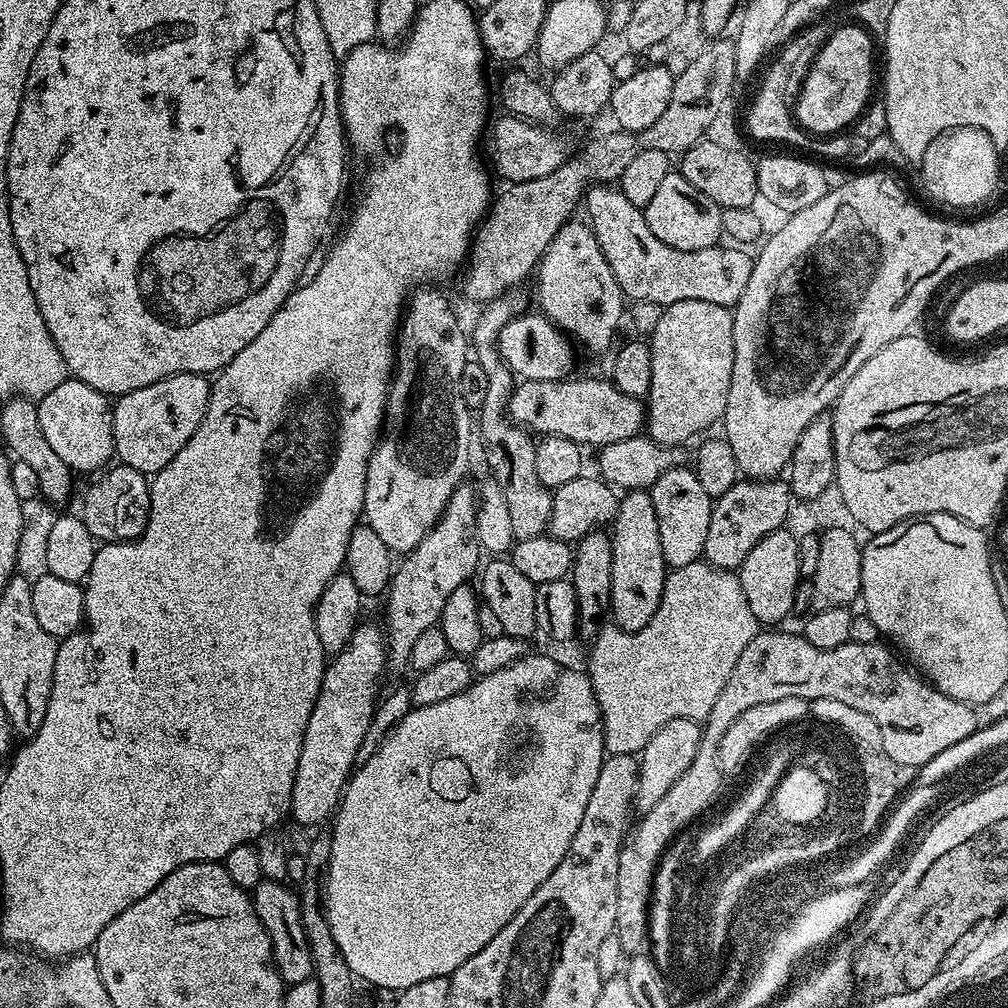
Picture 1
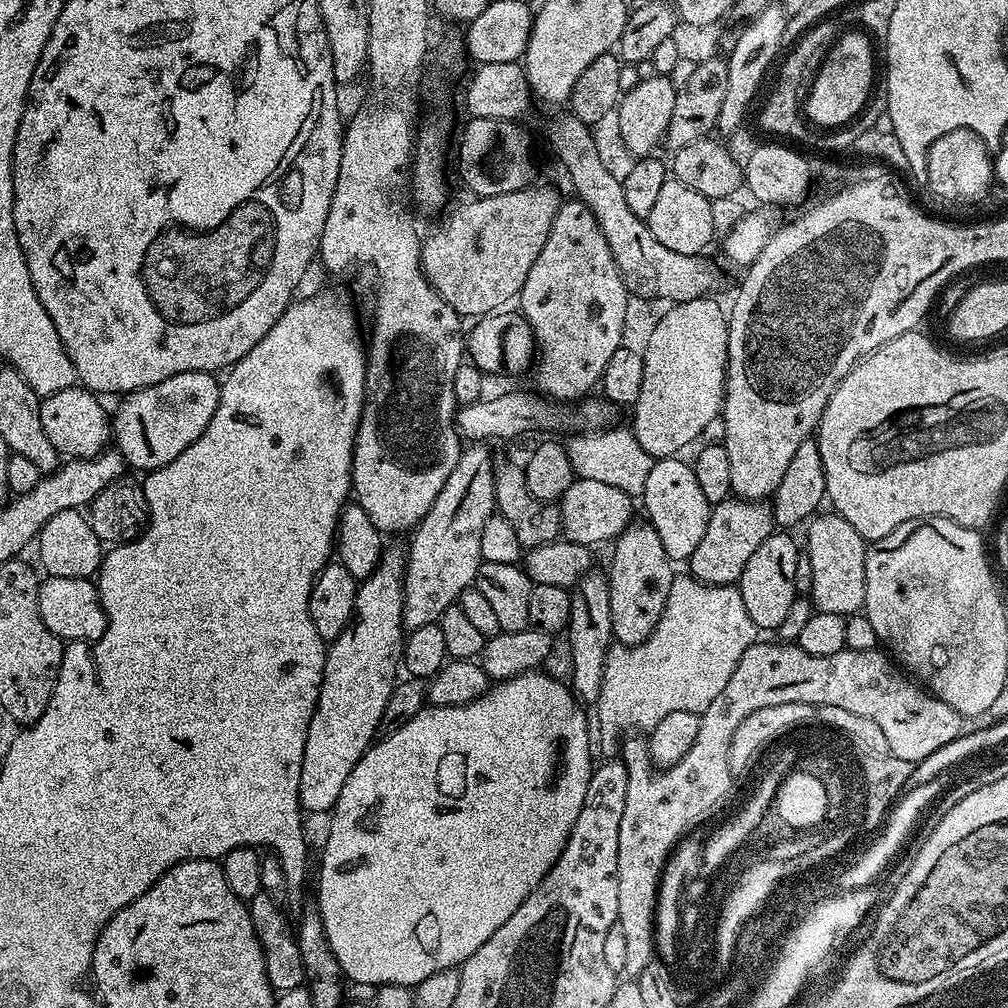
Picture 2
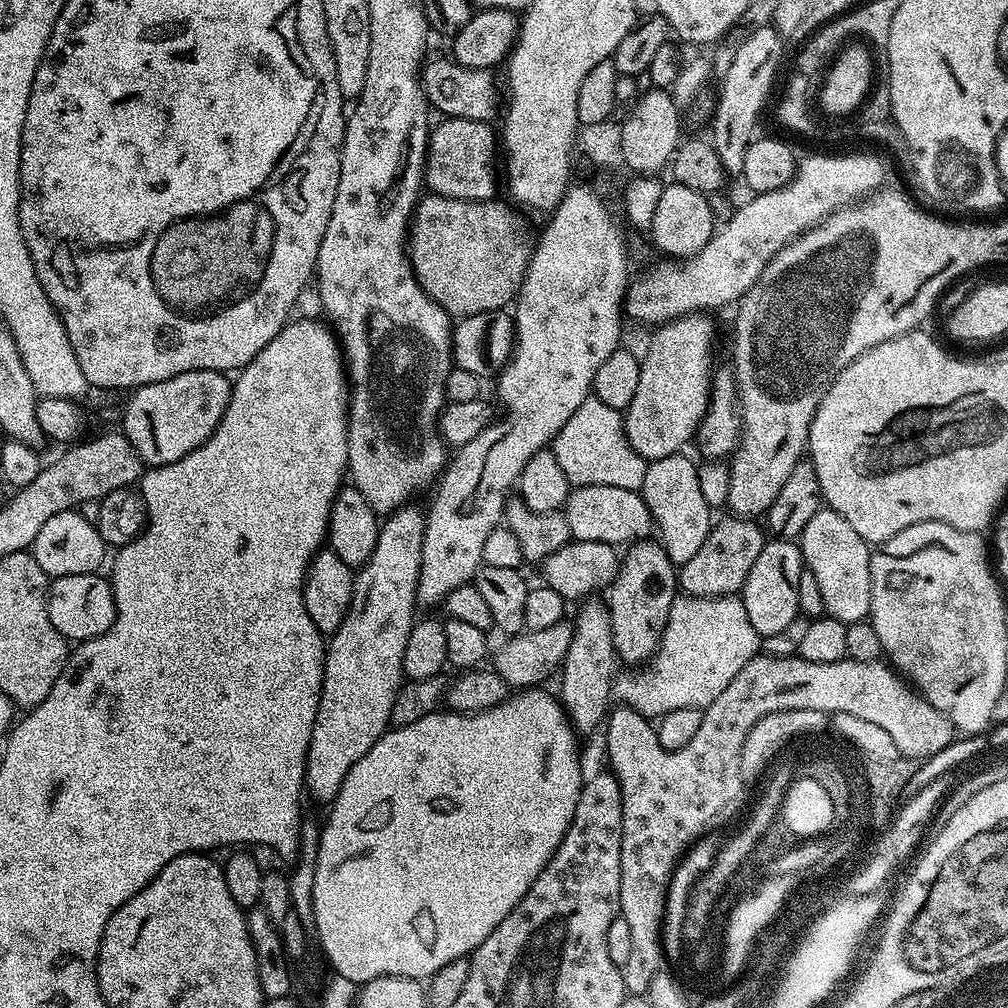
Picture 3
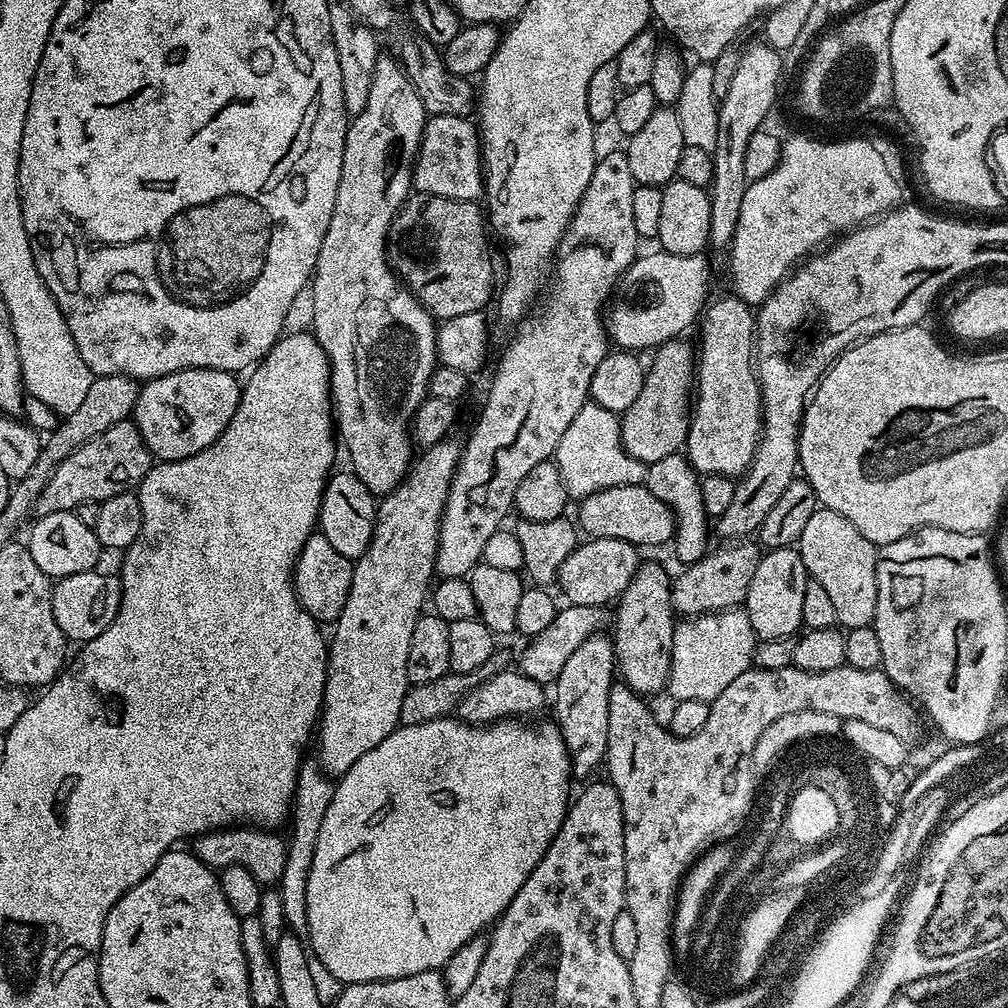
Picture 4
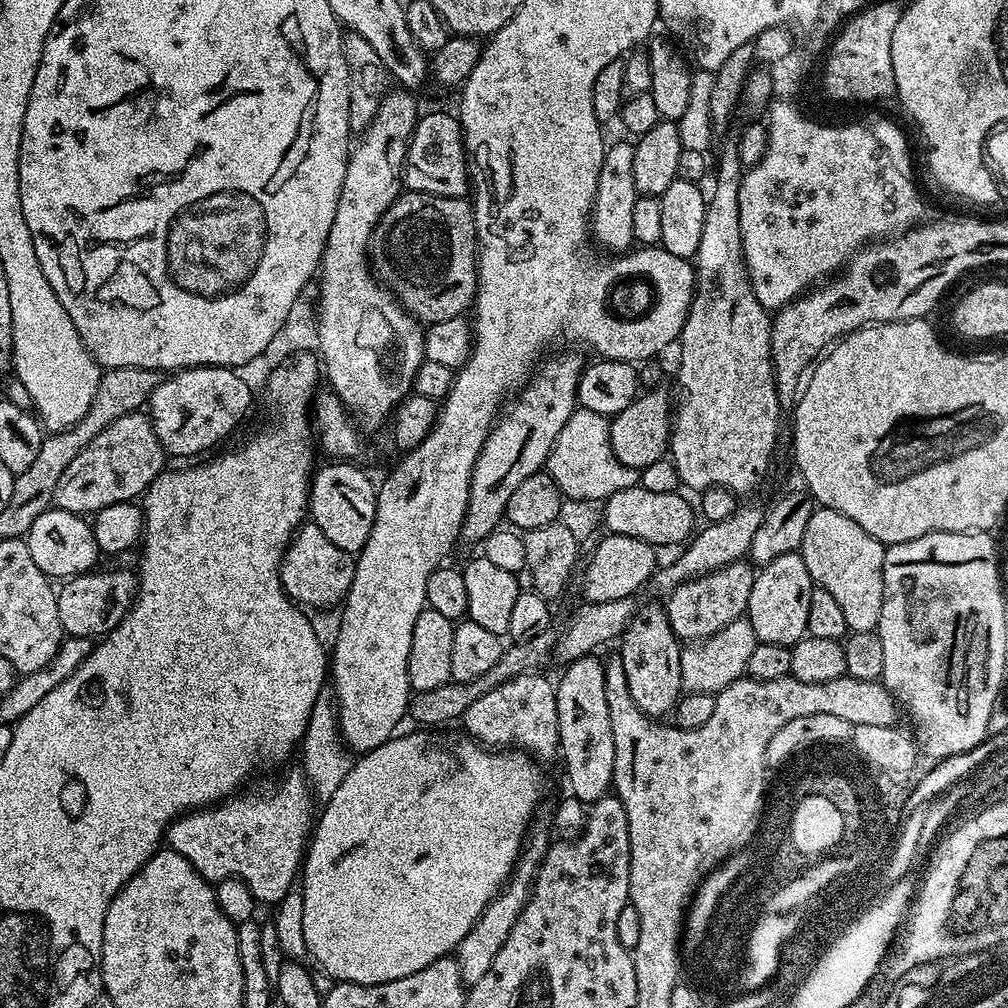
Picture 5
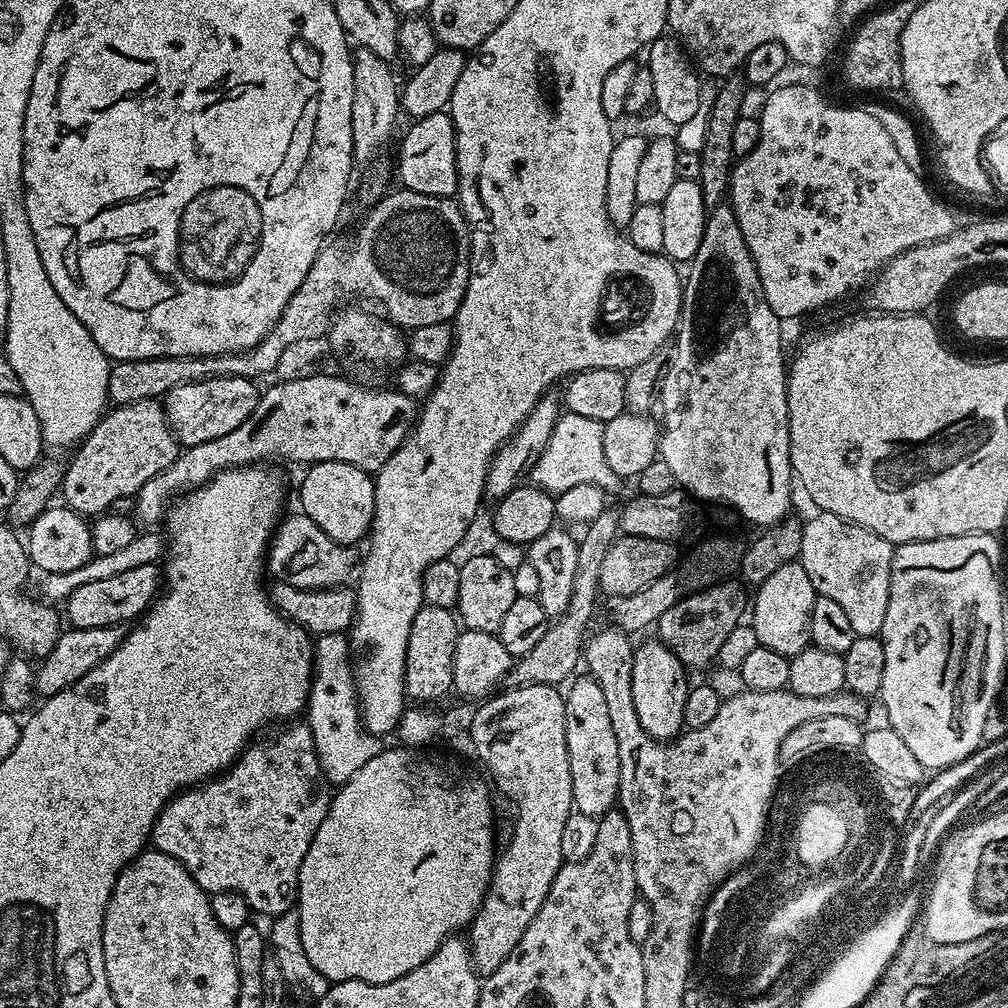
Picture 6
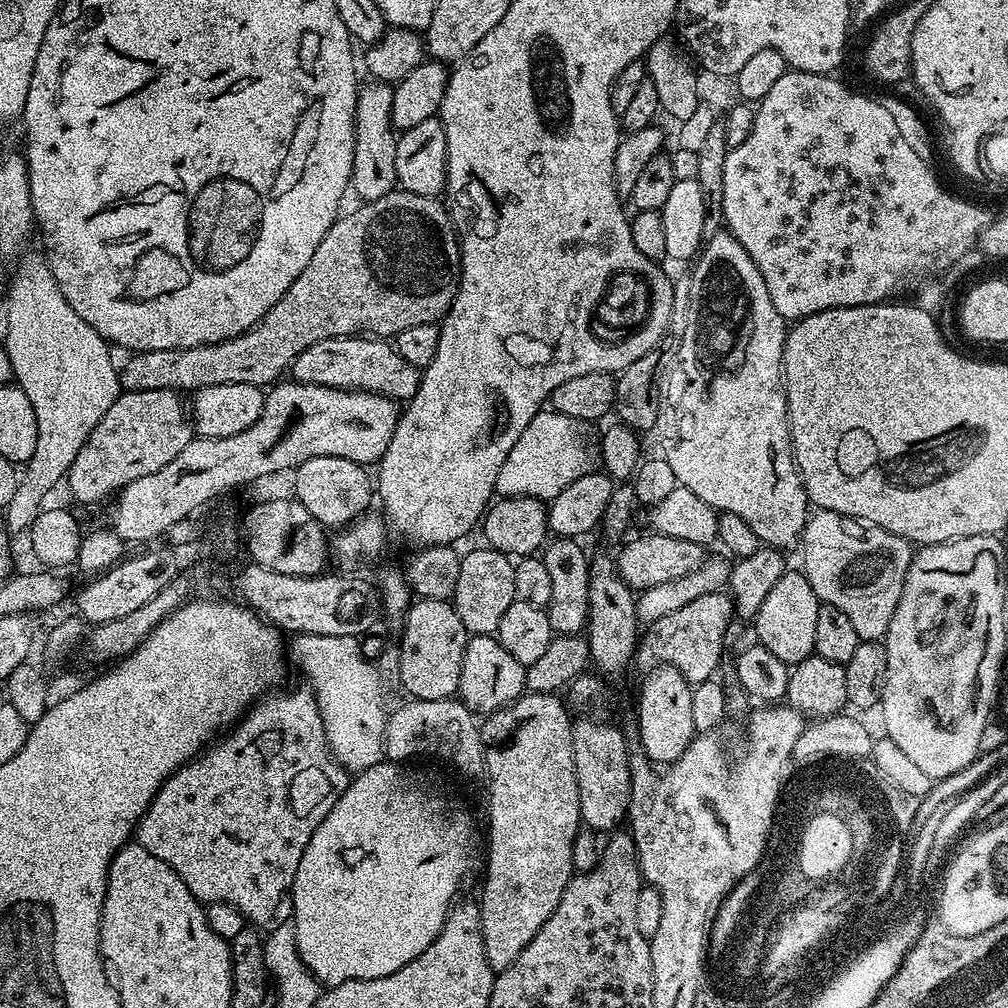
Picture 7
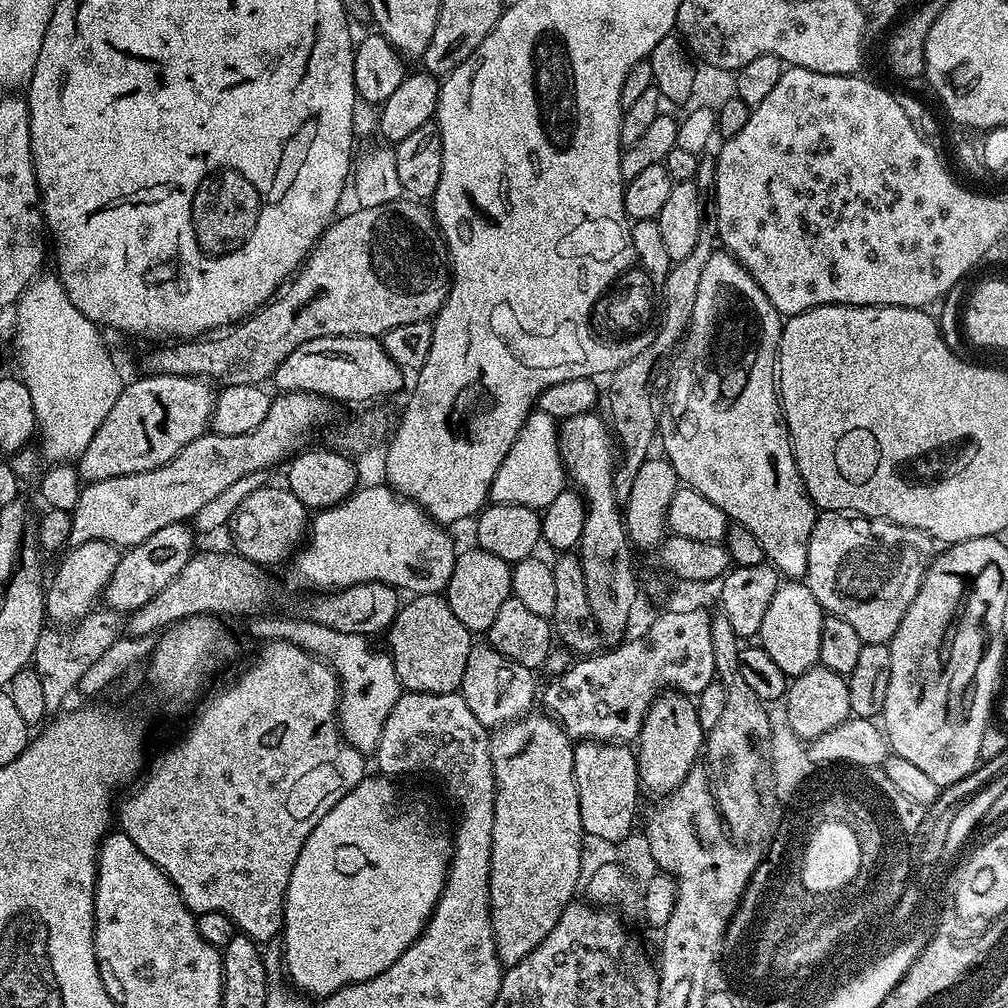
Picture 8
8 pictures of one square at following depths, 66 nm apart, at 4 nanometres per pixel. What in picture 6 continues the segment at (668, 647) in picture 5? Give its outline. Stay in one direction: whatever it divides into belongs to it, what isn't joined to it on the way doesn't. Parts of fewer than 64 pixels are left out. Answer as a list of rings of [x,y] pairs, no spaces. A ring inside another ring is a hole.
[[[659,639],[644,640],[632,649],[630,690],[634,710],[642,730],[653,740],[667,742],[681,735],[686,714],[686,694],[690,687],[684,663]]]

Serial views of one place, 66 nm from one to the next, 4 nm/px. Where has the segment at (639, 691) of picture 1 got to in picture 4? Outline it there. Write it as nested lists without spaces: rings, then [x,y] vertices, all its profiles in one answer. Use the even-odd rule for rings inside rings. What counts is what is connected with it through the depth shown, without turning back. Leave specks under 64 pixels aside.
[[[740,606],[681,619],[672,639],[672,669],[668,675],[667,695],[672,695],[673,701],[716,700],[738,674],[753,667],[757,643],[758,637],[750,626],[748,613]]]

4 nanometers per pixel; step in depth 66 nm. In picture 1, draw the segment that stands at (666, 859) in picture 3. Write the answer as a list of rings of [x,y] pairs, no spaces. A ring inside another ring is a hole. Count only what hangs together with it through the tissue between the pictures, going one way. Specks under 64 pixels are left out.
[[[761,630],[756,637],[742,650],[734,671],[730,674],[726,686],[722,686],[722,694],[714,701],[708,719],[703,721],[700,734],[700,745],[690,770],[662,794],[662,798],[650,809],[643,813],[640,821],[635,821],[630,835],[625,839],[624,849],[618,858],[618,914],[614,934],[622,942],[625,953],[636,954],[645,947],[649,939],[649,911],[652,902],[653,880],[656,869],[669,849],[675,836],[687,826],[691,820],[696,820],[720,796],[720,743],[728,733],[728,728],[750,706],[762,706],[762,702],[778,702],[778,698],[802,698],[811,702],[814,698],[835,698],[838,702],[846,702],[846,706],[854,706],[854,710],[862,710],[862,714],[870,714],[874,722],[878,722],[878,730],[882,730],[882,746],[884,752],[897,766],[905,764],[909,770],[915,770],[920,765],[930,762],[934,754],[942,754],[954,742],[962,742],[977,730],[976,708],[966,702],[958,702],[937,688],[932,687],[923,675],[917,674],[891,647],[883,643],[854,644],[846,643],[834,646],[834,650],[818,650],[818,646],[810,646],[803,634],[796,636],[792,632],[776,632],[780,630]]]

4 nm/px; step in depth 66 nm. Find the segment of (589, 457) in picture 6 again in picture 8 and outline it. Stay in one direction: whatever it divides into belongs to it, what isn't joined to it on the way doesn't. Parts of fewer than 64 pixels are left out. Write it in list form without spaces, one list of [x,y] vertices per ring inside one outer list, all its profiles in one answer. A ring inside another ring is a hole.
[[[533,410],[526,418],[522,430],[518,430],[518,438],[514,438],[514,446],[510,446],[506,458],[502,458],[502,466],[498,466],[498,474],[494,474],[494,482],[488,491],[491,503],[513,504],[543,510],[546,506],[550,506],[550,502],[554,502],[554,498],[558,498],[558,494],[565,491],[565,488],[566,473],[564,464],[560,461],[558,421],[550,418],[550,414],[542,414],[538,410]]]

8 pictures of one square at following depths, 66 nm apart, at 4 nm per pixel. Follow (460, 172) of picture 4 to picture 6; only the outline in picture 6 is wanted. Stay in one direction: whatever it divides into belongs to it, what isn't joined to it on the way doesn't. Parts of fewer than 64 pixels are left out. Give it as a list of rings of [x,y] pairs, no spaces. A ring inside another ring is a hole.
[[[447,111],[426,114],[413,119],[400,144],[400,161],[396,168],[400,171],[400,184],[411,192],[431,196],[457,195],[460,183],[456,169],[456,131],[451,115]]]

